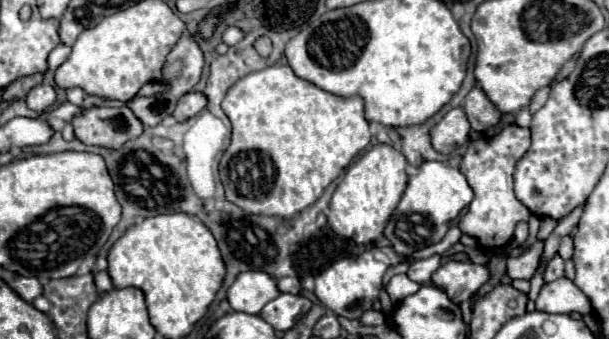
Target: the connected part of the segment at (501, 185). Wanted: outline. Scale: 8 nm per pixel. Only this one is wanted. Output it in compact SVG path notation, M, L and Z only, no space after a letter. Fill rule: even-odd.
M507 124L493 138L473 140L469 144L467 152L463 154L459 170L465 174L475 196L473 196L467 212L459 218L457 226L463 234L477 238L483 248L499 250L499 248L507 246L513 240L513 230L515 230L517 222L529 220L529 216L531 216L529 208L523 206L513 194L515 164L529 150L529 146L531 146L529 128L521 128L517 124Z

